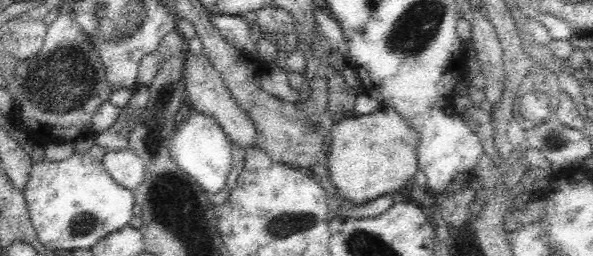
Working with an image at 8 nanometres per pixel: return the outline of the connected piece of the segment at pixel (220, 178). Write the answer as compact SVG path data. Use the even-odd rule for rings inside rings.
M192 111L187 120L179 120L169 140L169 152L178 167L209 194L223 192L221 196L224 196L229 189L233 177L231 164L235 162L231 157L231 151L232 143L217 121L211 115L197 111Z

